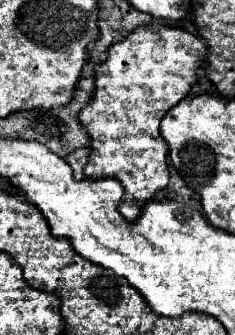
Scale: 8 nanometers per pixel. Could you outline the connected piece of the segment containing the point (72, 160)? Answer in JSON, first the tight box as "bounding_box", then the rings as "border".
{"bounding_box":[65,148,89,178],"border":[[[79,148],[73,150],[65,160],[69,162],[69,166],[73,166],[73,174],[75,178],[83,178],[83,168],[87,164],[87,156],[89,156],[89,148]]]}

